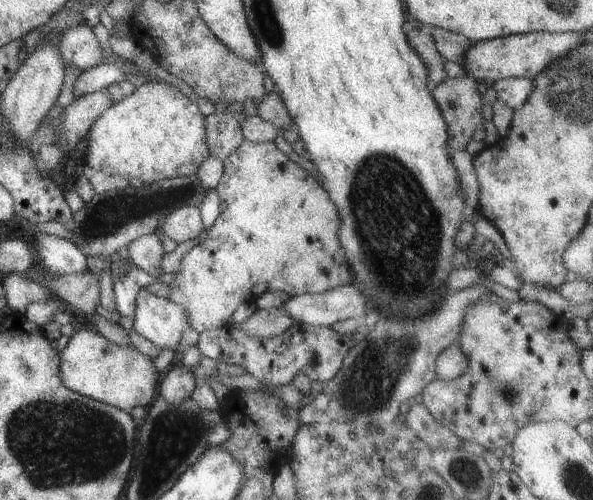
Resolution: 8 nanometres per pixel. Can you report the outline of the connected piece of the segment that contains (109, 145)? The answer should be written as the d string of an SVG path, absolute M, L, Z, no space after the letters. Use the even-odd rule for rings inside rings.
M148 80L124 100L112 104L91 124L86 136L85 162L88 166L107 176L139 178L143 183L196 174L199 165L209 155L205 142L205 117L199 112L195 97L187 97L173 85L163 82Z

